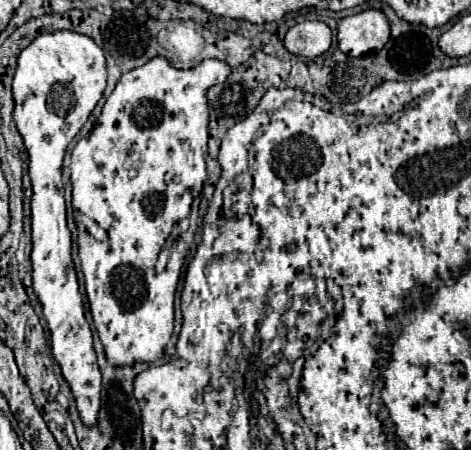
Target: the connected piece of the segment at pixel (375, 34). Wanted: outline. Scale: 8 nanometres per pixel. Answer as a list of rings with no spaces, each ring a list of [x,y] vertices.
[[[365,10],[355,16],[339,20],[339,50],[347,56],[359,58],[381,50],[389,40],[389,22],[381,10]]]

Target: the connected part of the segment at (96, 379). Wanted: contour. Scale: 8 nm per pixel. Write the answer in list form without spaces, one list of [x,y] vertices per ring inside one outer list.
[[[59,30],[53,34],[37,36],[17,60],[17,72],[12,82],[12,95],[15,98],[15,112],[13,120],[17,130],[25,142],[29,154],[29,178],[33,184],[31,196],[31,276],[33,276],[33,290],[43,306],[43,316],[47,320],[51,332],[51,348],[53,358],[61,366],[63,378],[67,380],[75,404],[85,426],[97,426],[99,408],[101,408],[101,372],[97,366],[95,350],[93,350],[93,334],[85,320],[83,300],[79,294],[79,284],[71,260],[71,232],[67,228],[67,213],[63,196],[63,180],[61,180],[61,164],[69,142],[79,134],[83,124],[87,122],[91,110],[103,96],[107,82],[107,68],[103,50],[89,38],[71,30]]]

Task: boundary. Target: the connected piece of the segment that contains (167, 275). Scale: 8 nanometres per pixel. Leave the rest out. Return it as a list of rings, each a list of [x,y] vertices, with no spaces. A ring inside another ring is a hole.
[[[157,56],[145,66],[121,76],[89,136],[81,138],[71,152],[73,208],[95,220],[107,232],[103,242],[95,242],[82,224],[77,227],[79,260],[89,310],[111,366],[157,362],[163,358],[165,346],[173,336],[175,290],[183,260],[193,242],[193,232],[197,230],[201,190],[207,182],[205,154],[209,140],[209,108],[205,92],[213,84],[225,82],[229,74],[229,64],[221,60],[203,60],[191,70],[177,70],[165,58]],[[181,220],[189,220],[189,230],[179,234],[175,244],[169,246],[169,236]]]

